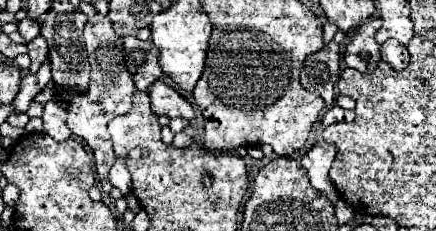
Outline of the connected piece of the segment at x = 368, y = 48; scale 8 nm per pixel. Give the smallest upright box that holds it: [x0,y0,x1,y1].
[344,18,380,74]

